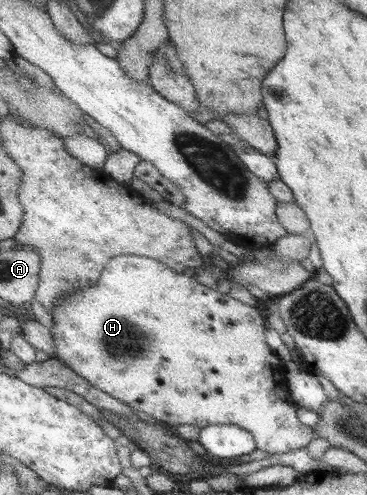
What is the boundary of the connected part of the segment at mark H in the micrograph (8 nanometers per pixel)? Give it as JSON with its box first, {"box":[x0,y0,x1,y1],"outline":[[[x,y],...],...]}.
{"box":[50,256,317,454],"outline":[[[119,256],[119,258],[115,258],[113,264],[107,266],[107,272],[103,272],[101,280],[95,286],[83,288],[79,292],[69,293],[58,298],[58,302],[52,308],[52,322],[54,325],[50,332],[54,352],[61,362],[64,362],[79,376],[83,376],[97,389],[126,402],[156,423],[173,428],[186,424],[201,428],[216,424],[238,424],[254,434],[257,449],[270,454],[295,452],[299,448],[305,448],[317,437],[316,430],[303,424],[299,418],[298,408],[292,399],[286,377],[286,365],[281,361],[278,353],[271,350],[267,344],[267,338],[265,338],[267,318],[263,318],[257,308],[235,300],[235,298],[216,291],[214,288],[209,288],[198,280],[187,276],[184,272],[175,272],[174,269],[159,262],[158,259],[145,258],[145,256]]]}

